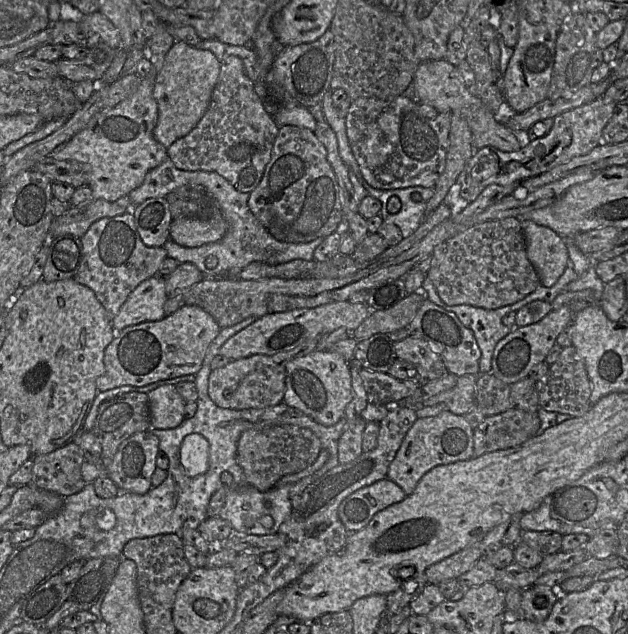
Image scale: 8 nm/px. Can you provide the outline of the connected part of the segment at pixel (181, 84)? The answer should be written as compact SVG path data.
M176 41L168 51L153 87L153 97L158 105L158 122L153 135L166 149L189 134L202 119L209 107L220 68L214 53L182 41Z

